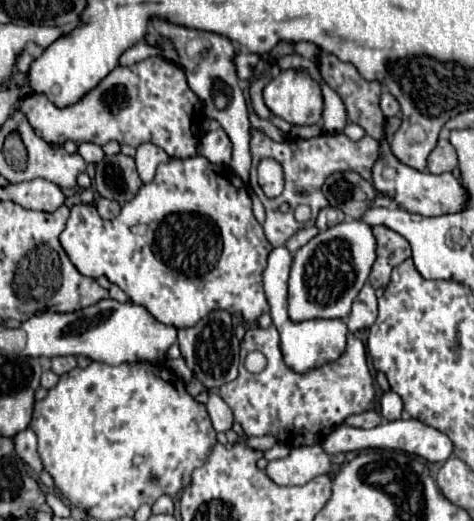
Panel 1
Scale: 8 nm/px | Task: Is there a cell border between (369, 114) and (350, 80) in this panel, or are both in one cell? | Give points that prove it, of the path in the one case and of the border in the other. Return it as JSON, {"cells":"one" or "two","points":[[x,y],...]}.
{"cells":"one","points":[[361,97]]}

